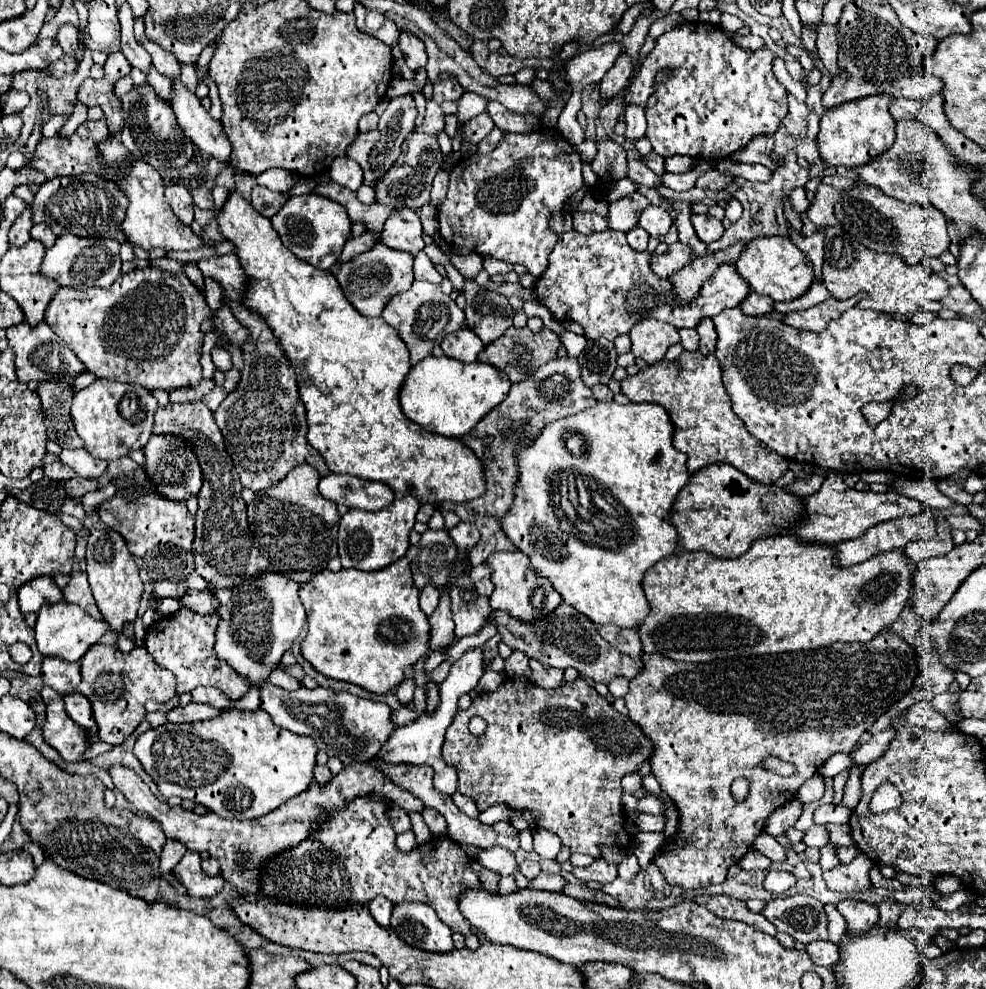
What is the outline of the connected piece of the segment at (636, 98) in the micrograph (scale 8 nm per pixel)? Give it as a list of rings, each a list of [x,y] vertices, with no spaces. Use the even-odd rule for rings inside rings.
[[[686,23],[662,37],[658,37],[654,51],[644,59],[644,67],[638,71],[638,79],[632,81],[626,105],[646,105],[650,95],[656,95],[656,105],[646,109],[647,129],[645,137],[650,139],[652,149],[662,157],[688,155],[704,159],[726,159],[732,153],[746,147],[758,135],[776,133],[780,121],[788,113],[788,91],[776,79],[772,71],[776,55],[762,47],[758,51],[744,51],[734,45],[720,27],[706,23]],[[662,69],[676,71],[676,83],[670,79],[664,85],[656,85],[656,75]]]

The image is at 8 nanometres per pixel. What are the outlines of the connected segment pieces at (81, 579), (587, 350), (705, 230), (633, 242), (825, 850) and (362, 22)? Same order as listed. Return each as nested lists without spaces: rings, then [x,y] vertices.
[[[82,571],[70,573],[70,581],[68,581],[68,585],[64,587],[62,593],[64,593],[64,599],[66,599],[68,603],[76,603],[76,605],[80,605],[90,617],[102,619],[98,607],[94,605],[94,597],[92,597],[92,593],[90,593],[86,575],[84,575]]]
[[[594,339],[588,341],[582,353],[578,355],[582,367],[582,379],[588,387],[598,383],[608,383],[612,373],[616,371],[616,349],[614,343],[608,339]]]
[[[692,215],[692,225],[696,229],[696,235],[708,245],[708,243],[714,243],[722,237],[724,233],[724,227],[718,219],[710,217],[710,215]]]
[[[634,227],[634,229],[630,229],[626,233],[626,239],[628,239],[628,245],[634,251],[646,251],[646,245],[648,245],[650,235],[646,235],[646,231],[642,231],[642,227]]]
[[[830,841],[828,845],[824,845],[822,849],[820,849],[820,867],[826,871],[826,869],[834,869],[836,865],[840,864],[838,861],[838,857],[836,857],[836,845]]]
[[[356,5],[354,7],[354,17],[356,17],[356,27],[362,33],[380,39],[390,49],[398,45],[398,27],[390,19],[386,19],[382,13],[368,11],[362,5]]]

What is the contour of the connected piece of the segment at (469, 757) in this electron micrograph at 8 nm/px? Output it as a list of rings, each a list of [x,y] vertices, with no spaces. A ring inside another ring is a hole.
[[[582,677],[556,689],[542,689],[522,679],[506,679],[496,691],[476,695],[468,709],[456,711],[442,745],[444,761],[458,771],[458,793],[474,799],[478,811],[486,811],[496,803],[514,811],[528,809],[536,815],[536,827],[556,833],[562,845],[572,853],[584,853],[594,859],[600,857],[604,845],[628,849],[634,843],[634,837],[624,831],[626,817],[620,801],[620,779],[626,773],[638,771],[640,765],[650,759],[652,751],[654,745],[640,727],[630,717],[620,715]],[[472,717],[482,717],[488,723],[488,731],[480,739],[472,737],[468,731],[468,721]],[[592,729],[598,729],[598,739],[592,737]]]

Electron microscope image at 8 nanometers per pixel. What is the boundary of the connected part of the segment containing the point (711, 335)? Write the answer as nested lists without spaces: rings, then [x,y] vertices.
[[[702,319],[702,323],[698,323],[696,331],[700,335],[700,347],[698,347],[698,351],[702,355],[712,353],[714,347],[716,347],[716,329],[714,329],[712,319]]]

